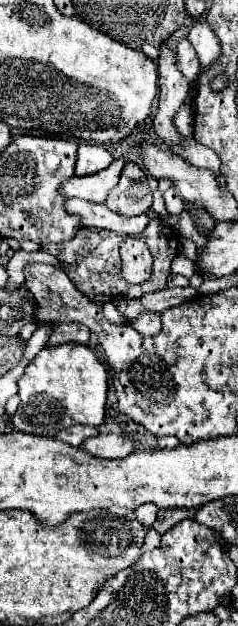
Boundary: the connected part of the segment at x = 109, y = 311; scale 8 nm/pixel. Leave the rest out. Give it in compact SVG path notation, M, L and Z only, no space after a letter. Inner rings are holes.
M112 302L104 304L102 310L104 310L104 316L108 318L108 322L114 322L114 324L124 324L124 322L126 322L126 320L122 318L122 314L116 310L116 306L114 306Z

